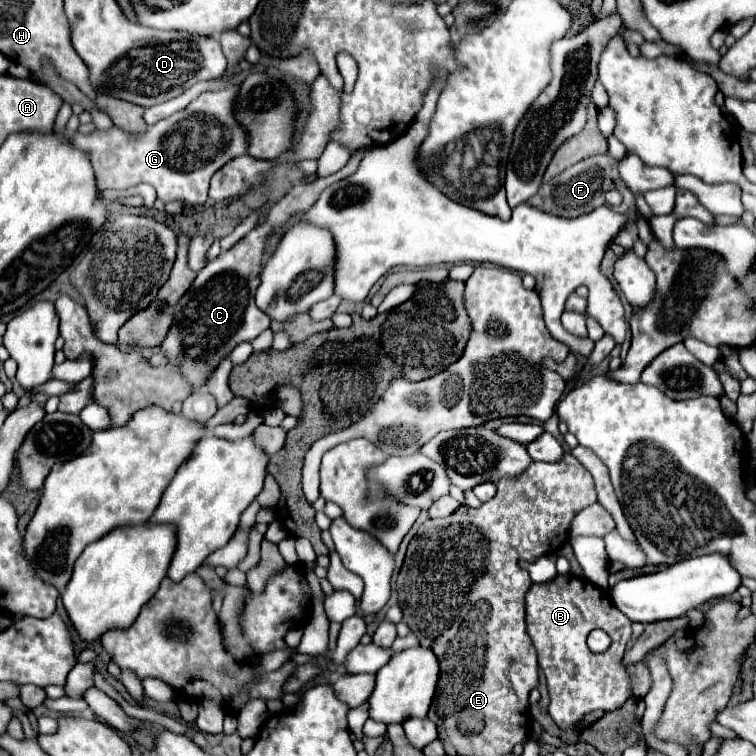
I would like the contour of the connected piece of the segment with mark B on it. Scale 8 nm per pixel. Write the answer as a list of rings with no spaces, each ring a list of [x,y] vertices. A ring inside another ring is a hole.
[[[555,576],[547,584],[533,584],[525,596],[527,630],[537,648],[539,666],[545,672],[549,690],[549,714],[561,728],[575,726],[593,710],[611,712],[621,708],[631,698],[629,672],[623,666],[623,654],[631,638],[631,620],[619,612],[605,590],[589,580]],[[601,628],[611,636],[609,650],[595,654],[587,646],[591,630]],[[583,666],[583,672],[579,672]]]

